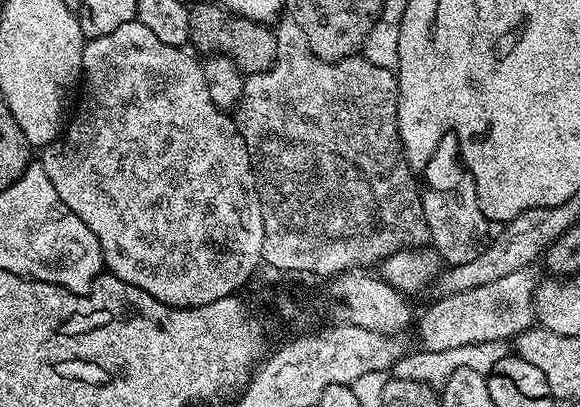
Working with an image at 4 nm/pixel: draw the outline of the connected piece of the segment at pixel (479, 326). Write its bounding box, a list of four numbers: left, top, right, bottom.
[416,268,540,354]

